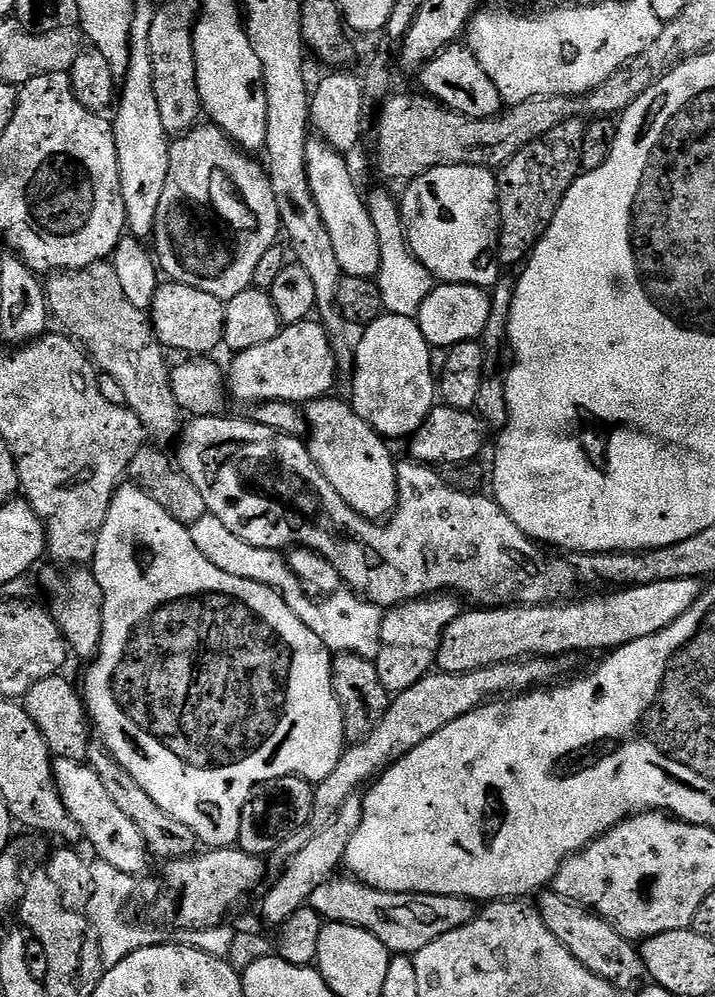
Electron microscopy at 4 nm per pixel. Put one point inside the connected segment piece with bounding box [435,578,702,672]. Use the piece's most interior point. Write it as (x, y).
(489, 636)

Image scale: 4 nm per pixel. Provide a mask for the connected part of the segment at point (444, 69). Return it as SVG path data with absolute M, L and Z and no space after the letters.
M457 42L443 48L435 58L419 69L418 76L421 86L424 87L421 89L451 112L470 118L490 120L493 116L500 115L505 107L506 100L501 96L498 86L494 86L490 74L482 70L476 55L463 43Z

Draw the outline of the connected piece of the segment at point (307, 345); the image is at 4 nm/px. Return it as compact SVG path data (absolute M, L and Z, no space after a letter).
M309 318L281 327L278 338L270 338L254 350L242 350L231 357L232 365L227 365L226 380L236 391L240 400L251 406L265 400L281 400L297 406L307 405L309 400L327 397L328 392L338 384L336 374L336 351L332 348L332 337L323 324Z

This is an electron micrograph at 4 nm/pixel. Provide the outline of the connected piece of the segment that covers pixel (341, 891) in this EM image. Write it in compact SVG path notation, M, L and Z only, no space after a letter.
M337 874L314 890L311 908L326 922L353 924L378 938L386 950L397 956L415 957L430 942L466 926L476 916L477 905L465 896L429 892L383 892L348 874Z

